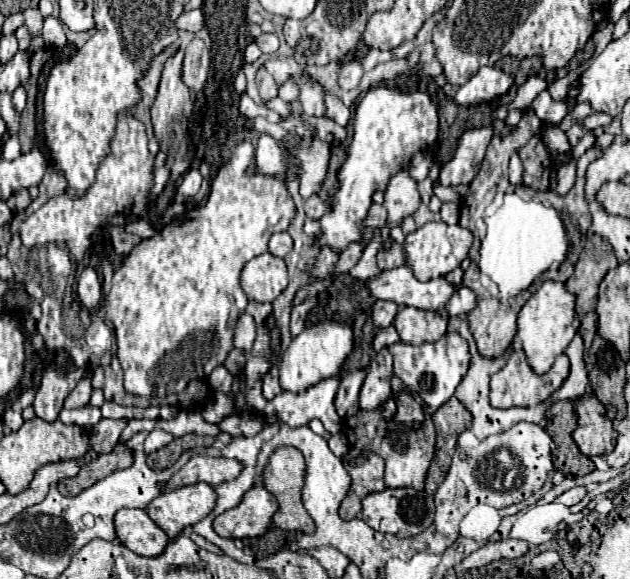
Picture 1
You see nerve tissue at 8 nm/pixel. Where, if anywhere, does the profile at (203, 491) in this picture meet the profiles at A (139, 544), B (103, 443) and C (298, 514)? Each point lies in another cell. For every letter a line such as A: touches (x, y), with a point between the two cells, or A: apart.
A: touches (156, 524)
B: apart
C: apart

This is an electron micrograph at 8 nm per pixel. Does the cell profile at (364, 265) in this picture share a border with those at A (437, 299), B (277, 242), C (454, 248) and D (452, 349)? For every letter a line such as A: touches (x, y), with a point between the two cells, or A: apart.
A: touches (373, 276)
B: apart
C: apart
D: apart

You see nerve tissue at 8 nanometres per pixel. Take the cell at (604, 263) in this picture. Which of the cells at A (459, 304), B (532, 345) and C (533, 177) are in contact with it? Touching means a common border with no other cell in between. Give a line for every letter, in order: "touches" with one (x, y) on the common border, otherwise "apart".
A: apart
B: touches (572, 294)
C: apart

